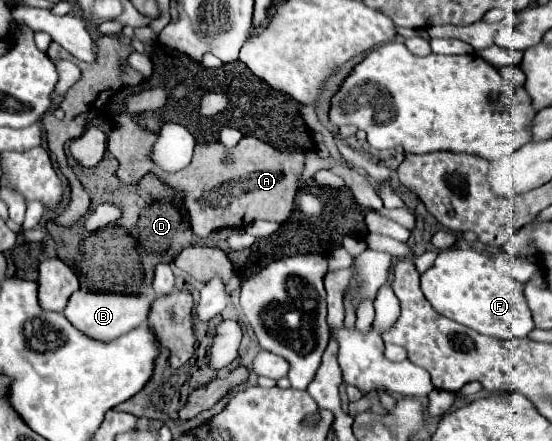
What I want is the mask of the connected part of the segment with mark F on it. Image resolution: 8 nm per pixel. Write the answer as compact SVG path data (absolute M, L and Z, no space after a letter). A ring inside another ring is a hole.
M445 249L431 269L421 275L421 289L427 301L445 317L467 325L495 339L527 337L533 331L533 317L523 295L523 283L501 275L493 261L473 249Z

